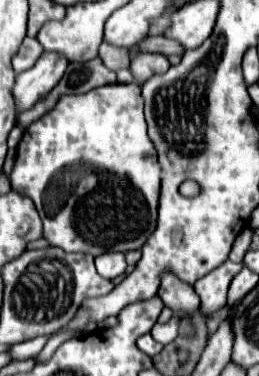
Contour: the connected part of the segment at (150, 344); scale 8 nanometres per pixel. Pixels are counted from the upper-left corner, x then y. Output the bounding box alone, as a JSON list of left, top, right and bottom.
[136,334,162,356]

